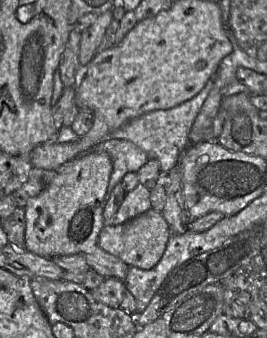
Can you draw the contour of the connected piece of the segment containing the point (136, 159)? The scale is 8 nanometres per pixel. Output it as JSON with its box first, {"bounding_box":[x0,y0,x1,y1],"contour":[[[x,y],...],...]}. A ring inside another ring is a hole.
{"bounding_box":[95,137,148,202],"contour":[[[107,137],[95,149],[108,154],[112,161],[112,172],[104,197],[104,202],[110,196],[116,184],[122,181],[128,172],[137,172],[147,161],[148,155],[137,145],[129,140]]]}

